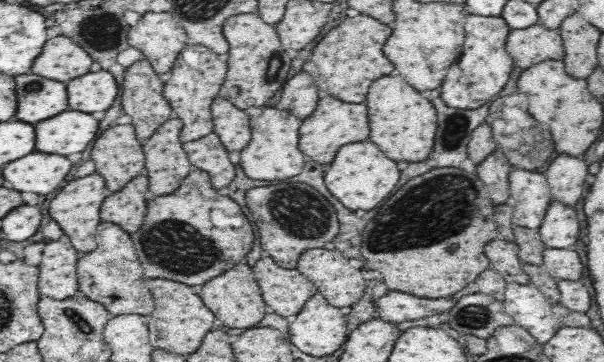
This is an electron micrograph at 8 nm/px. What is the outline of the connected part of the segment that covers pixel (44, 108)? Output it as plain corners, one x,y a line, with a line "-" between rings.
24,74
16,78
16,84
20,102
16,118
22,122
36,124
68,110
66,86
62,82
40,78
36,74

